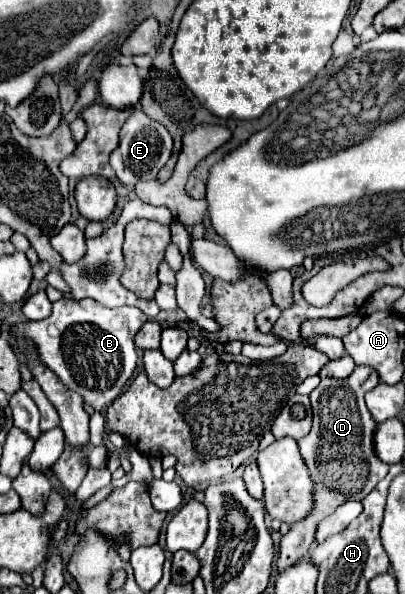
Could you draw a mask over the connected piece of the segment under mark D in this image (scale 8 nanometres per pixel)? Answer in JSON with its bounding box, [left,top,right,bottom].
[277,366,389,572]

